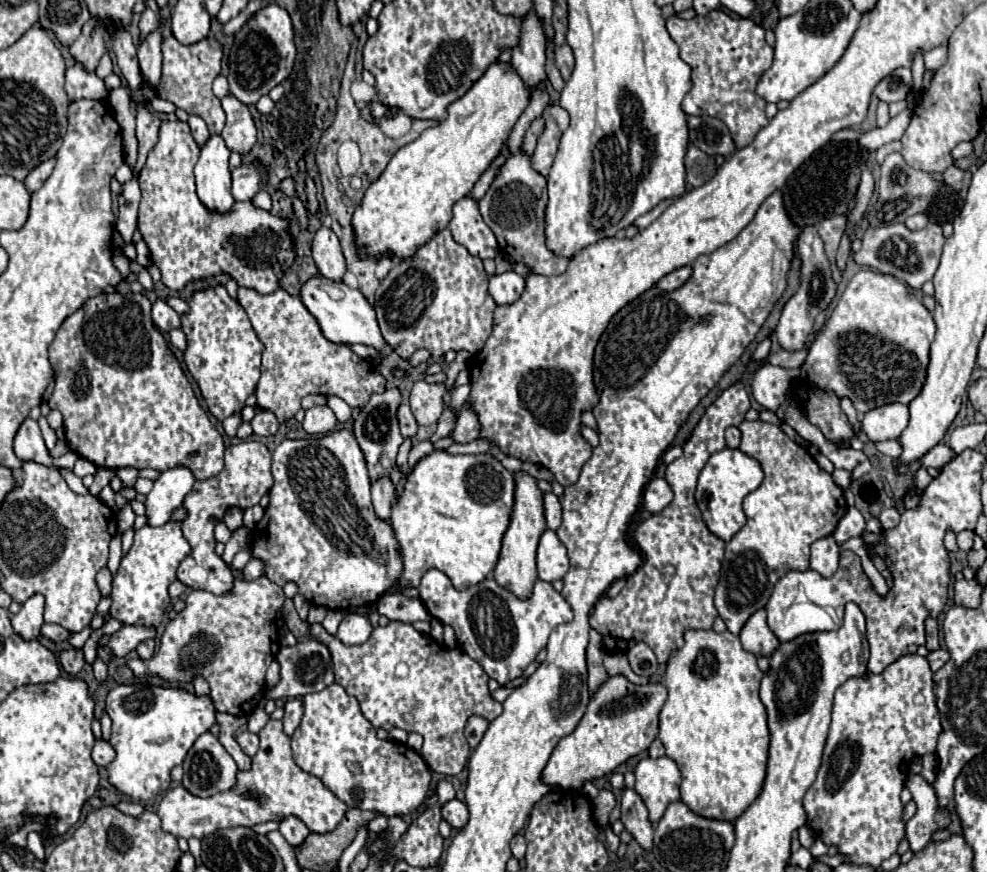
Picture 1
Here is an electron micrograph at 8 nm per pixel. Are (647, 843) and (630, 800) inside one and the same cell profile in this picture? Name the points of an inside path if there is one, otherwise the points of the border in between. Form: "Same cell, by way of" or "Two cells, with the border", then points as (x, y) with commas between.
Same cell, by way of (624, 812)

